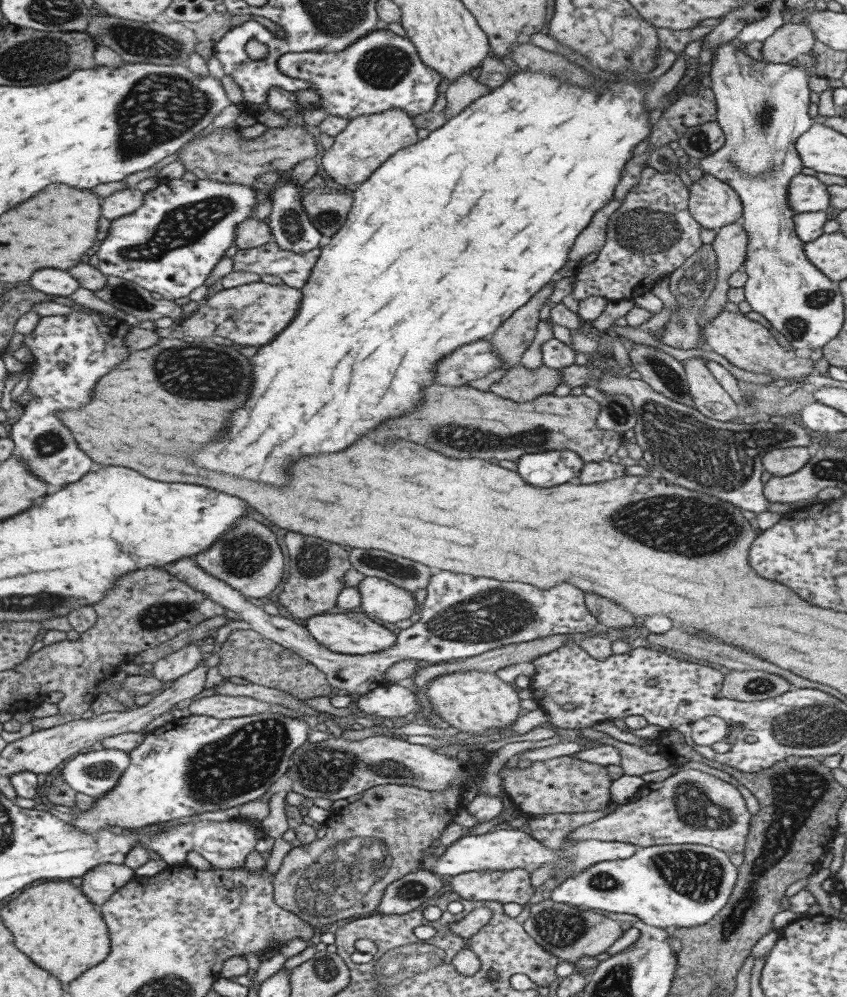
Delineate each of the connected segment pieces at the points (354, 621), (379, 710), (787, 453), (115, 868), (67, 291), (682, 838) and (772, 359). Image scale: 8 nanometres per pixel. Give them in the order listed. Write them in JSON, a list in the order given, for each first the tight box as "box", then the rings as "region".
[{"box":[305,611,396,655],"region":[[[349,611],[342,614],[311,615],[306,617],[305,628],[309,634],[326,649],[331,652],[357,655],[381,652],[387,650],[395,642],[396,635],[385,629],[377,622],[371,621],[365,613]]]},{"box":[354,684,419,719],"region":[[[391,684],[354,697],[354,704],[366,716],[375,715],[387,719],[414,715],[419,708],[415,693],[403,686]]]},{"box":[761,447,809,477],"region":[[[785,447],[764,453],[761,464],[763,471],[772,477],[780,477],[799,471],[809,459],[807,447]]]},{"box":[81,864,136,904],"region":[[[100,864],[85,875],[81,889],[95,904],[105,904],[119,888],[136,876],[133,870],[126,864]]]},{"box":[29,268,80,296],"region":[[[43,268],[35,272],[33,280],[29,280],[38,291],[57,296],[71,296],[80,286],[80,282],[70,272],[57,268]]]},{"box":[564,769,750,854],"region":[[[696,769],[679,770],[661,782],[644,784],[639,792],[615,812],[595,820],[593,823],[580,826],[564,836],[564,840],[600,840],[609,842],[627,842],[638,848],[660,844],[702,844],[731,854],[743,852],[745,836],[750,825],[750,814],[745,800],[736,787],[719,778]]]},{"box":[701,309,815,380],"region":[[[723,309],[701,329],[701,333],[709,349],[719,356],[723,356],[729,364],[747,372],[767,374],[774,380],[782,378],[797,380],[799,376],[807,376],[815,367],[815,362],[811,359],[797,357],[793,351],[779,346],[769,330],[761,324],[747,319],[738,311],[733,313]]]}]

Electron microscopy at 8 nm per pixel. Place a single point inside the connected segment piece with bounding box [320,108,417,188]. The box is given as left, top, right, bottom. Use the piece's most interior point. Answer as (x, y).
(369, 139)

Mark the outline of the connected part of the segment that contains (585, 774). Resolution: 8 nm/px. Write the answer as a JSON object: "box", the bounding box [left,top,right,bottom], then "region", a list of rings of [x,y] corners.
{"box":[500,755,610,816],"region":[[[571,755],[538,760],[525,769],[500,770],[500,780],[513,807],[525,816],[593,812],[607,806],[610,800],[610,784],[605,766],[583,762]]]}

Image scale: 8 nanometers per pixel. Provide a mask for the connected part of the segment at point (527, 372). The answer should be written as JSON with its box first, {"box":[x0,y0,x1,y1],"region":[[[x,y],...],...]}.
{"box":[488,363,561,403],"region":[[[518,363],[504,370],[502,377],[490,384],[488,391],[501,398],[522,403],[540,394],[552,393],[560,384],[561,377],[561,369],[552,369],[542,364],[531,370]]]}

